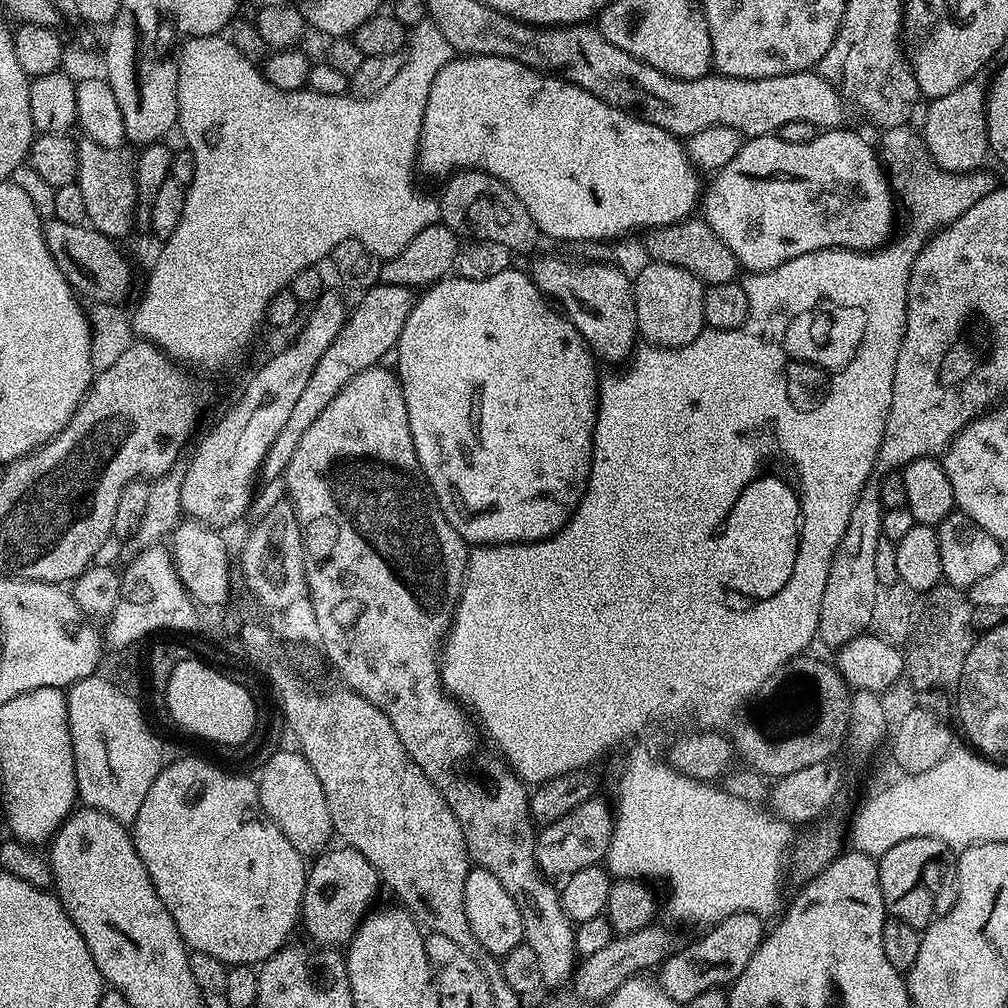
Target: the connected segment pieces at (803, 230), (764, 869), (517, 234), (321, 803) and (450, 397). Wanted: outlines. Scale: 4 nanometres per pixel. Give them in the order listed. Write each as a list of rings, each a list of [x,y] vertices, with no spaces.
[[[845,130],[821,131],[810,142],[794,143],[786,142],[779,135],[753,136],[745,139],[742,150],[734,154],[734,162],[730,162],[725,168],[711,177],[712,185],[705,187],[702,192],[702,219],[708,223],[710,230],[730,246],[734,258],[740,263],[741,269],[749,273],[774,270],[802,254],[817,252],[823,248],[846,248],[849,250],[871,250],[883,245],[889,239],[888,231],[896,220],[897,201],[894,199],[890,177],[878,155],[877,149],[872,148],[856,132],[844,132]]]
[[[636,744],[628,752],[628,761],[624,764],[624,773],[620,776],[620,781],[616,784],[616,804],[614,800],[614,819],[612,821],[612,837],[610,838],[610,846],[608,847],[608,855],[606,857],[606,867],[613,877],[616,878],[627,878],[629,880],[641,879],[645,882],[657,882],[656,880],[665,880],[666,883],[672,887],[672,893],[668,896],[668,912],[676,920],[708,920],[707,922],[715,922],[717,920],[724,920],[730,914],[735,912],[752,912],[754,915],[761,918],[769,918],[768,916],[775,917],[777,913],[781,911],[782,903],[780,904],[780,875],[783,874],[784,868],[786,872],[786,857],[789,855],[790,849],[794,844],[794,836],[792,840],[792,832],[794,832],[793,825],[789,824],[787,820],[780,819],[779,816],[775,814],[769,814],[760,812],[761,810],[757,805],[751,804],[750,802],[742,802],[742,798],[734,798],[734,794],[725,792],[723,787],[717,786],[712,782],[705,782],[702,780],[691,780],[689,776],[683,776],[678,770],[674,770],[668,764],[667,759],[661,758],[660,760],[656,757],[656,752],[652,748],[647,748],[644,744]]]
[[[461,170],[451,173],[443,184],[444,189],[438,193],[440,219],[458,237],[498,242],[513,254],[537,251],[536,239],[541,239],[542,233],[534,218],[530,218],[530,210],[498,178],[485,172]]]
[[[298,750],[274,753],[258,775],[258,787],[266,814],[274,822],[274,826],[278,826],[278,830],[282,830],[286,838],[290,838],[290,846],[294,846],[294,850],[298,850],[301,856],[315,858],[333,843],[330,806],[326,806],[322,782],[318,782],[318,774],[310,770],[310,762],[306,762],[306,758]]]
[[[511,266],[504,273],[482,281],[468,281],[460,276],[443,278],[425,287],[410,310],[400,340],[396,343],[398,362],[394,371],[406,402],[410,434],[414,438],[414,450],[418,454],[420,469],[450,526],[454,526],[461,538],[472,546],[526,544],[556,535],[567,524],[580,504],[580,499],[584,497],[592,465],[592,435],[596,425],[596,406],[600,403],[601,377],[596,376],[598,361],[572,321],[549,303],[531,275],[527,271],[516,270]]]

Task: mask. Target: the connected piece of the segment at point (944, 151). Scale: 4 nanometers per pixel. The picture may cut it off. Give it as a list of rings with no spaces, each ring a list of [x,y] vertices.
[[[977,78],[962,82],[958,90],[950,90],[950,94],[942,94],[931,101],[928,113],[924,116],[922,135],[928,155],[943,172],[974,172],[985,167],[984,159],[989,159],[990,145],[988,142],[988,88],[985,81]]]

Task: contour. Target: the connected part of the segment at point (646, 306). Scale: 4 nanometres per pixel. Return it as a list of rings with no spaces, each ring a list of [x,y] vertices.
[[[648,262],[648,265],[634,276],[636,309],[638,310],[639,335],[649,345],[657,348],[681,348],[705,331],[704,301],[705,284],[694,274],[678,266]]]

